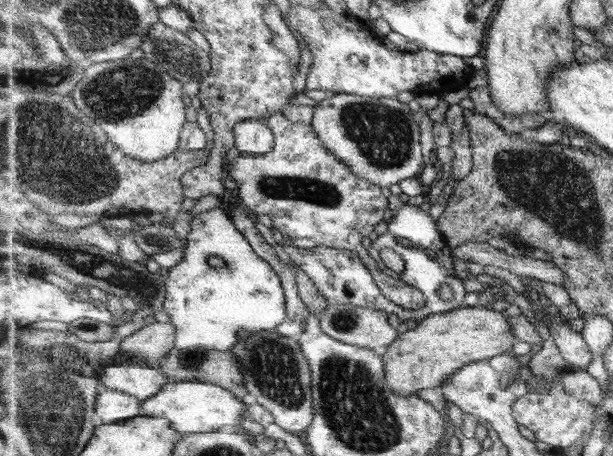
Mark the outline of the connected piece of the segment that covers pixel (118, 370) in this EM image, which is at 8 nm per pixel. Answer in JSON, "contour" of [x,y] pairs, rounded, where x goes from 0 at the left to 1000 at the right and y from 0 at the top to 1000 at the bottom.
{"contour":[[[225,794],[222,800],[188,800],[183,796],[170,814],[170,822],[160,829],[166,831],[165,836],[175,851],[192,853],[199,862],[212,862],[219,871],[228,873],[232,882],[251,871],[276,838],[276,829],[268,814],[237,800],[233,794]]]}

